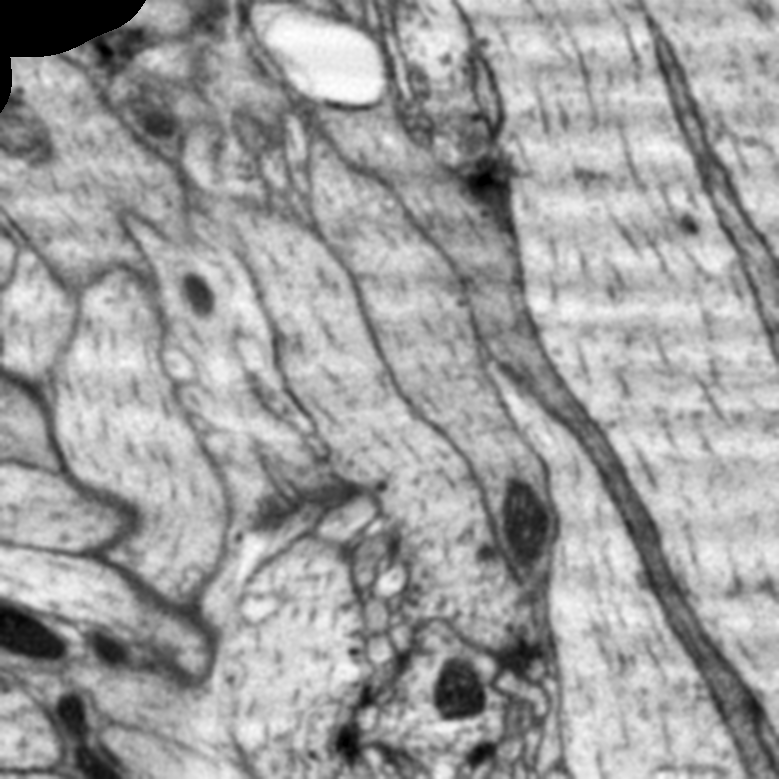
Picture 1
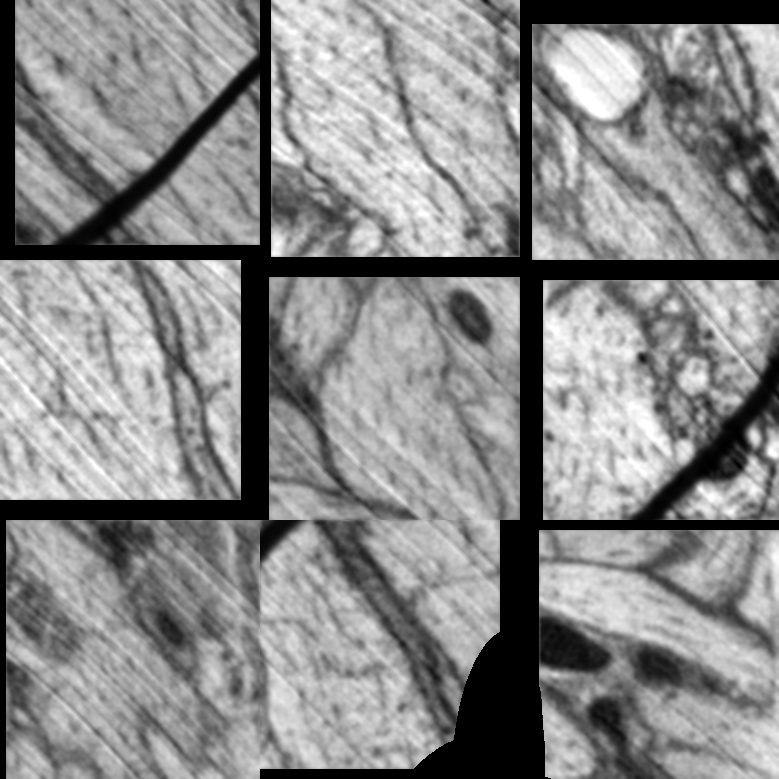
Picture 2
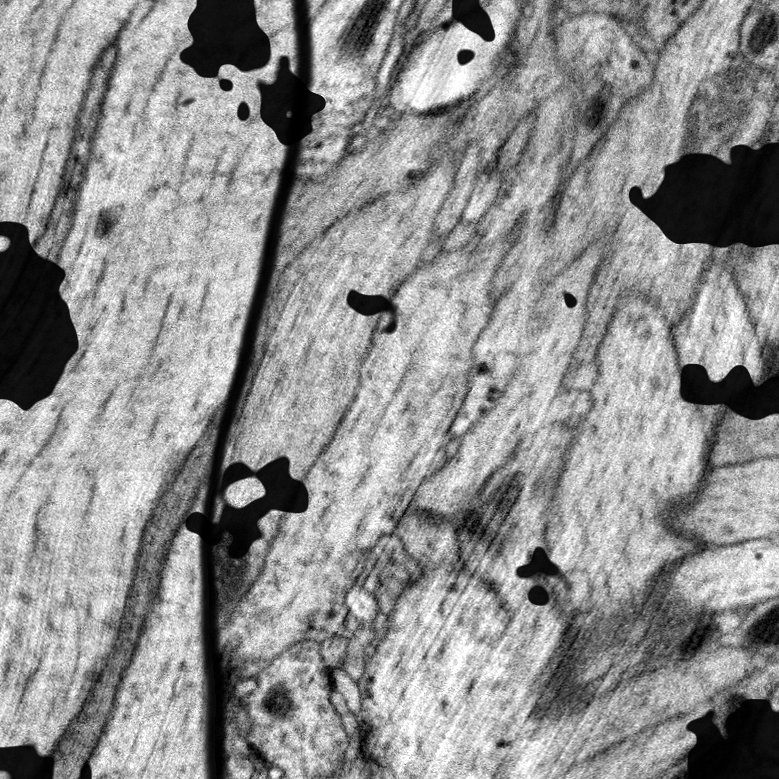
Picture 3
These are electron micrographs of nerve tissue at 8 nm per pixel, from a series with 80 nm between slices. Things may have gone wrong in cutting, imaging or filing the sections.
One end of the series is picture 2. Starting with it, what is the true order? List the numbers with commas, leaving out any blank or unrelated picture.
2, 1, 3

